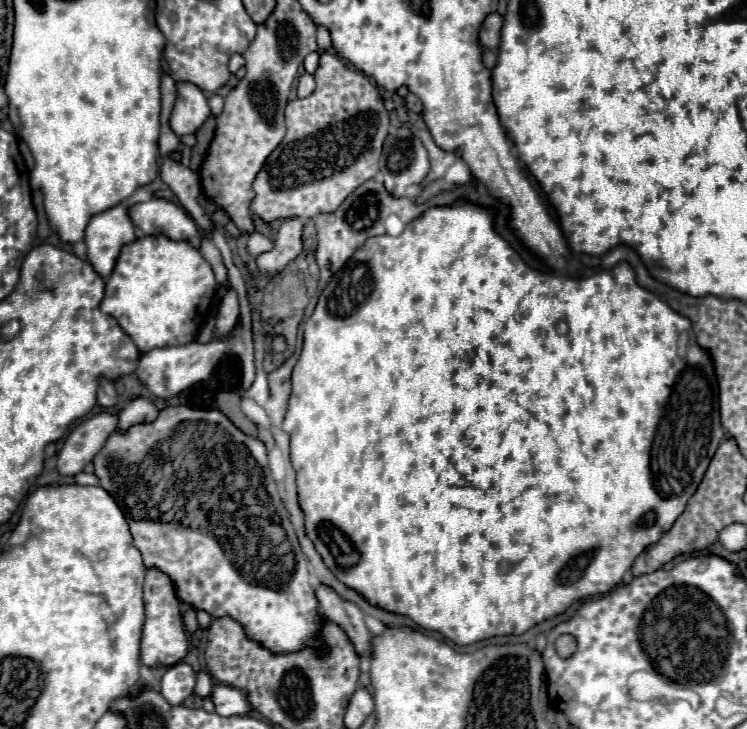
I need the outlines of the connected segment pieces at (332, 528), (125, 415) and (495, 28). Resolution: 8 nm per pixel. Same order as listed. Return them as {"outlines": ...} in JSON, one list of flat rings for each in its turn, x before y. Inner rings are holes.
{"outlines":[[[456,201,452,205,444,207,430,207,426,209,420,217,410,221,398,237,392,235,380,235,380,237,370,237,362,247,354,251,354,255,344,263,340,271,332,275,328,285,324,287,318,305,310,319,306,321,304,327,304,347,300,353,300,359,292,371,292,395,290,395,290,405,288,413,284,417,284,431,290,435,290,459,296,471,296,483,298,483,298,499,302,505,302,511,306,515,306,533,314,541,314,547,322,555,324,563,328,569,346,585,356,589,362,597,366,597,372,605,384,607,392,613,408,615,416,625,428,629,428,631,438,631,446,639,454,641,456,645,470,645,482,639,490,639,496,635,520,635,526,633,530,627,536,623,550,619,554,615,560,615,566,611,574,601,580,601,584,597,592,595,602,595,614,589,624,573,632,567,634,559,652,543,656,543,678,519,678,515,684,511,688,499,696,493,704,471,714,455,714,451,720,445,720,439,724,439,724,429,720,425,720,411,718,411,718,381,716,381,716,371,714,371,714,361,706,349,702,349,696,343,692,325,686,317,676,313,666,301,662,301,658,295,652,291,640,287,634,277,634,269,622,261,614,267,612,271,602,271,590,277,566,277,566,275,556,275,548,271,538,271,530,267,520,253,494,229,494,219,496,219,496,209,488,209,470,201],[504,549,496,557,494,551]],[[138,397,134,401,130,401,120,413,118,413,118,425,116,431,118,433,126,433,132,425,140,425,140,423,152,423,158,417,158,409,154,407,154,403,146,397]],[[498,13,488,15,480,29,480,47,488,47,490,51,496,51,500,43,500,31,502,31,502,17]]]}

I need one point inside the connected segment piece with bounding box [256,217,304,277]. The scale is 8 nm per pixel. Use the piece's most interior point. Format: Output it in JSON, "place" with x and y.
{"place":[288,245]}

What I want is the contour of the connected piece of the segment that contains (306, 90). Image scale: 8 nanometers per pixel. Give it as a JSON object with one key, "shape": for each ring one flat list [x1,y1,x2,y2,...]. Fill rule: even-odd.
{"shape":[[304,73,298,81,298,97,308,97,312,95,316,89,316,83,314,83,314,77,310,73]]}

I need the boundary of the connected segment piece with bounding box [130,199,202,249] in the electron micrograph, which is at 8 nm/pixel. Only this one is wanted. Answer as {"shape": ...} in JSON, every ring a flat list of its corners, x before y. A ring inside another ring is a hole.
{"shape":[[152,199,130,207,130,217,140,235,164,235,172,241,188,241,200,249,200,231,190,215,166,199]]}

